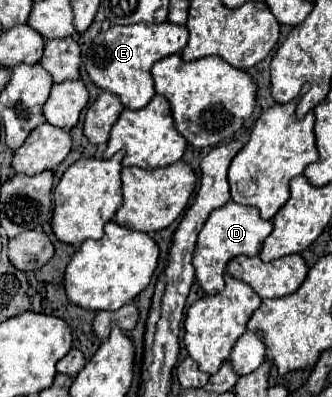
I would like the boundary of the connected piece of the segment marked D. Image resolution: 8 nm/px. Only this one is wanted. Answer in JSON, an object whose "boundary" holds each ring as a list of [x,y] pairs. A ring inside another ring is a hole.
{"boundary":[[[229,201],[221,209],[213,211],[199,233],[197,247],[193,253],[195,277],[197,277],[199,287],[205,291],[205,295],[215,295],[225,287],[223,273],[225,273],[227,263],[233,257],[259,255],[259,249],[269,233],[271,233],[271,221],[261,219],[259,211],[255,207],[245,207],[245,205],[237,205],[235,201]]]}

